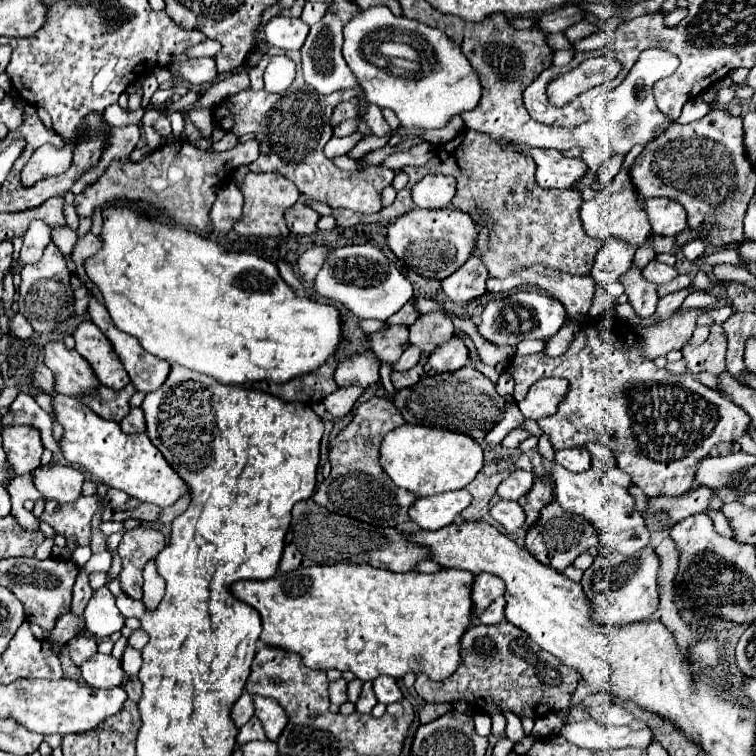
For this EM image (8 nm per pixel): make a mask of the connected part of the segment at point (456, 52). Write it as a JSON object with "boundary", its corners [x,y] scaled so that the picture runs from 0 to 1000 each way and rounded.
{"boundary":[[[497,8],[481,13],[468,21],[463,32],[455,37],[455,77],[474,103],[484,130],[492,138],[519,143],[529,156],[532,167],[550,172],[571,172],[590,167],[601,153],[611,148],[622,148],[632,140],[632,130],[638,127],[638,114],[632,106],[632,95],[622,87],[616,74],[611,74],[611,63],[595,53],[585,40],[569,37],[558,29],[548,29],[537,21],[521,21],[516,11]]]}

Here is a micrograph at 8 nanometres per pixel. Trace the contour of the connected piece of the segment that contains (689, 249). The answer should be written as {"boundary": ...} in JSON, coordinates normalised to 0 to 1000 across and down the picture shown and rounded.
{"boundary":[[[921,315],[921,317],[910,320],[910,323],[905,323],[905,325],[902,325],[902,333],[905,333],[905,339],[907,339],[910,344],[915,344],[915,341],[926,339],[926,336],[934,331],[934,325],[937,325],[937,320],[934,320],[934,317]]]}

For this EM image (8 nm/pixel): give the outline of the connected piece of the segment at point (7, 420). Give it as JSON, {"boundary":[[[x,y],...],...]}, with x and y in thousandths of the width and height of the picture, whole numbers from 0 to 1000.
{"boundary":[[[26,519],[21,524],[21,529],[13,534],[13,542],[8,550],[3,550],[3,561],[34,561],[34,563],[45,563],[53,577],[56,577],[56,587],[58,593],[77,598],[77,587],[69,577],[69,550],[63,545],[58,545],[48,529],[32,519]]]}

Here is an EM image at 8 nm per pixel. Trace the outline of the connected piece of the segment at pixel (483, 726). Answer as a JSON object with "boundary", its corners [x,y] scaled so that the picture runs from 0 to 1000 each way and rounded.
{"boundary":[[[630,944],[627,947],[627,958],[630,958],[630,968],[635,974],[648,974],[648,947],[646,944]]]}

